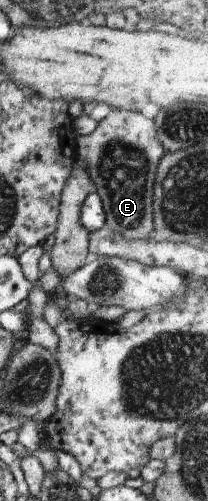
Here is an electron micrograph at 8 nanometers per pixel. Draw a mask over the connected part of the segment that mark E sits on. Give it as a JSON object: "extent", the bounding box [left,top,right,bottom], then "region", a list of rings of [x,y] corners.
{"extent":[75,108,166,240],"region":[[[113,108],[92,134],[75,138],[77,157],[88,168],[88,174],[96,186],[105,211],[105,225],[118,232],[124,240],[152,237],[154,230],[153,190],[157,167],[166,153],[158,141],[158,130],[154,120],[149,120],[140,111]]]}

